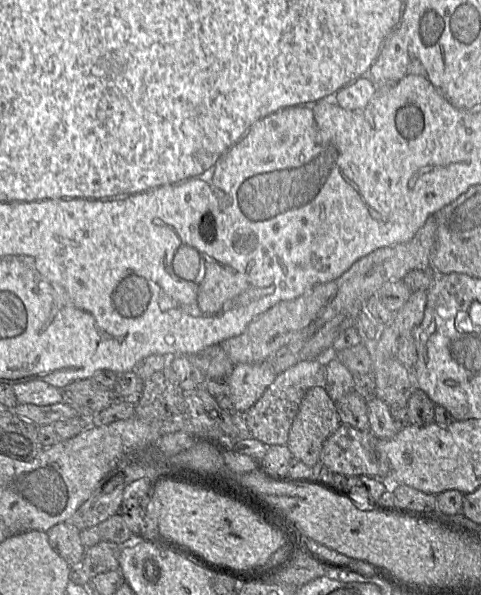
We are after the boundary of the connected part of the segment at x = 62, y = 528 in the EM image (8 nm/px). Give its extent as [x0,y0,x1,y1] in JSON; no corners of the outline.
[46,522,85,567]

